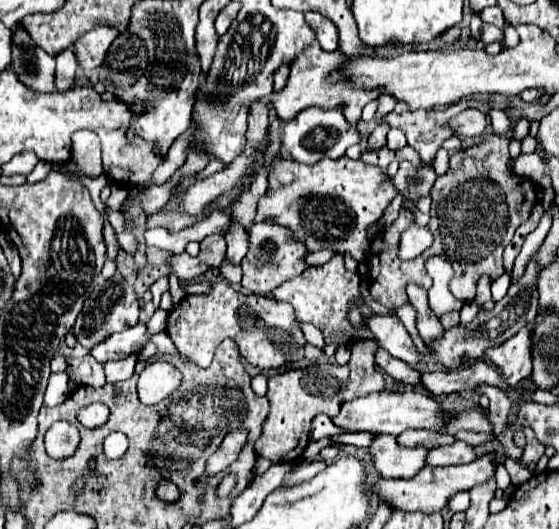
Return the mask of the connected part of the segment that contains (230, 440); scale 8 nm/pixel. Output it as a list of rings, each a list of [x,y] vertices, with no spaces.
[[[240,428],[229,432],[219,448],[207,460],[207,474],[217,474],[231,466],[247,442],[248,431]]]

